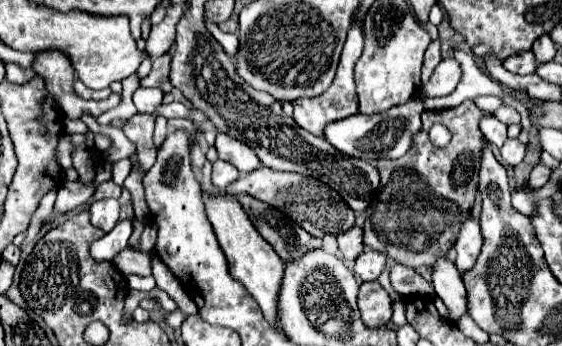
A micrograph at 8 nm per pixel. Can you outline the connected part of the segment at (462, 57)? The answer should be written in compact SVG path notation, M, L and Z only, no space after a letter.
M459 49L454 51L454 59L458 59L462 67L462 81L456 87L456 91L440 101L426 101L428 109L446 109L446 107L456 107L466 99L474 99L478 95L496 95L502 97L502 89L498 83L494 83L490 77L486 77L474 63L474 57L464 53Z

